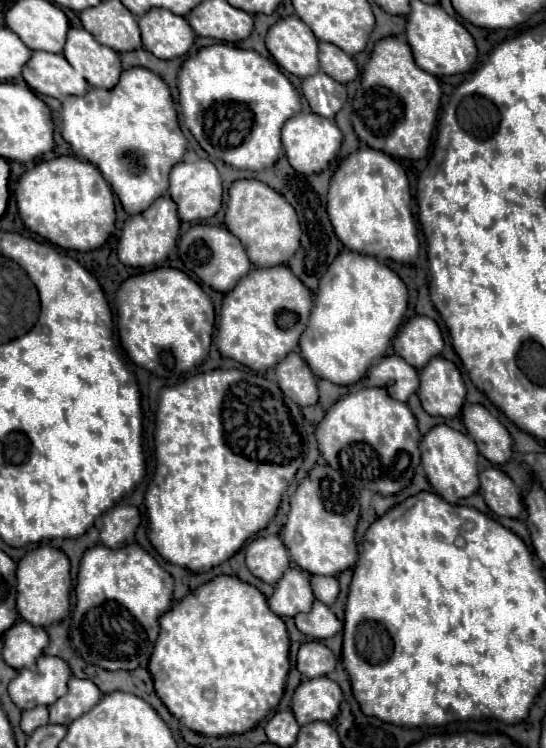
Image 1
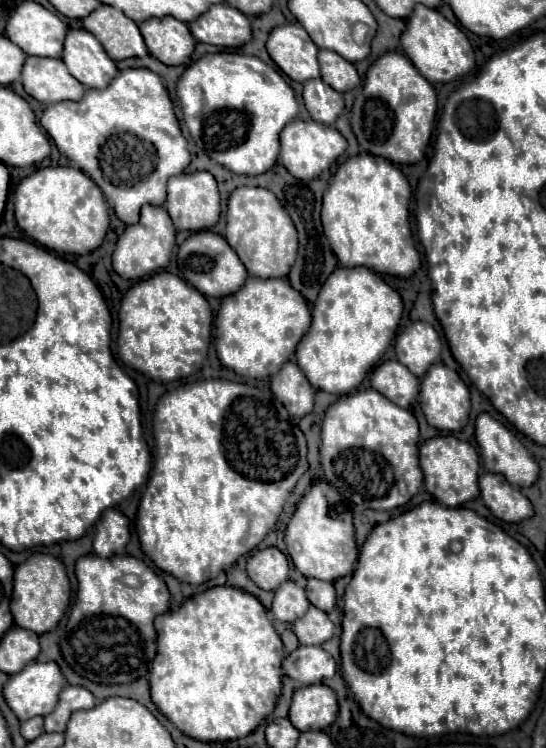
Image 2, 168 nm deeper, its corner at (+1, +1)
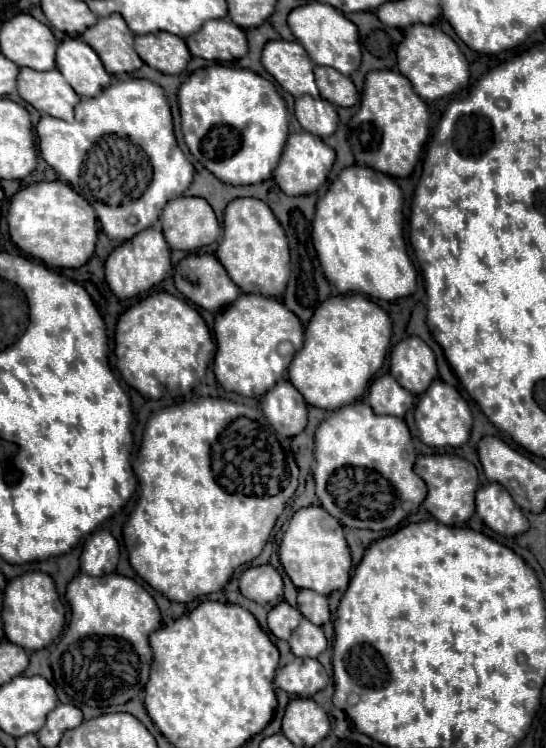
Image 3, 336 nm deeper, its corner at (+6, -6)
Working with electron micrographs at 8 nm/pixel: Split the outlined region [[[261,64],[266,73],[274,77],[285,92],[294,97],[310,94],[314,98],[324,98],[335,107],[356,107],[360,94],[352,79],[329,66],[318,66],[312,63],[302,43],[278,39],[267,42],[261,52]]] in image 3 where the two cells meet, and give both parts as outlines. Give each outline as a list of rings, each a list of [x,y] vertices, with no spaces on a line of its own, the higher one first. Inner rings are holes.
[[[284,39],[267,42],[261,52],[261,64],[266,69],[266,73],[273,76],[285,92],[289,92],[294,97],[310,94],[314,98],[319,98],[319,91],[313,73],[315,65],[310,60],[310,56],[303,48],[302,43],[297,41],[289,42]]]
[[[315,65],[313,68],[319,97],[328,100],[335,107],[356,107],[360,94],[352,79],[329,66]]]

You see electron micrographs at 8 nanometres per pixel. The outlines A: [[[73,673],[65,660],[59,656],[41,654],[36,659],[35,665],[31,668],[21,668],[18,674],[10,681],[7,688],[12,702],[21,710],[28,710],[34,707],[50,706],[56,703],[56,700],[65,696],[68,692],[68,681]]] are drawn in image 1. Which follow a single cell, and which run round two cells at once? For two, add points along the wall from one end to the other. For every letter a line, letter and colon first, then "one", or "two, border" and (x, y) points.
A: one

